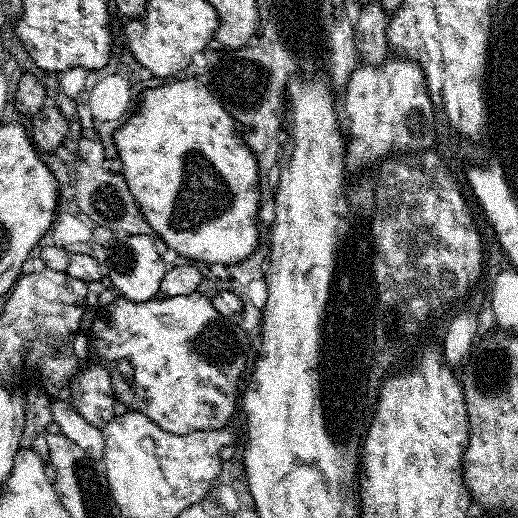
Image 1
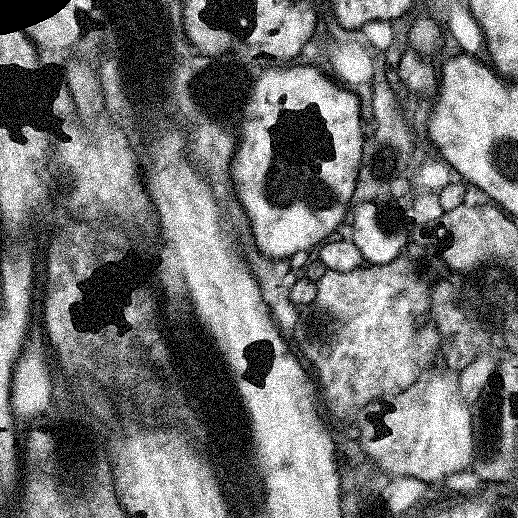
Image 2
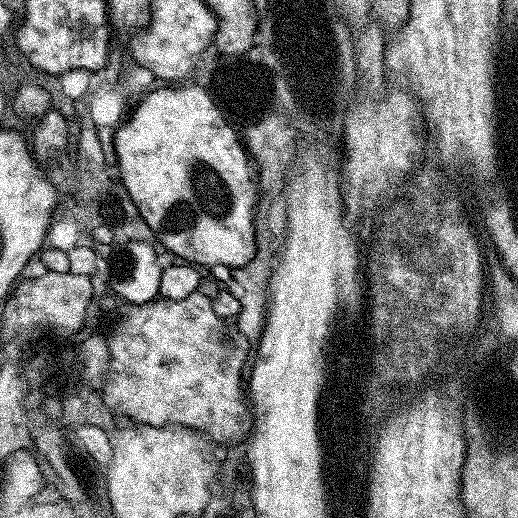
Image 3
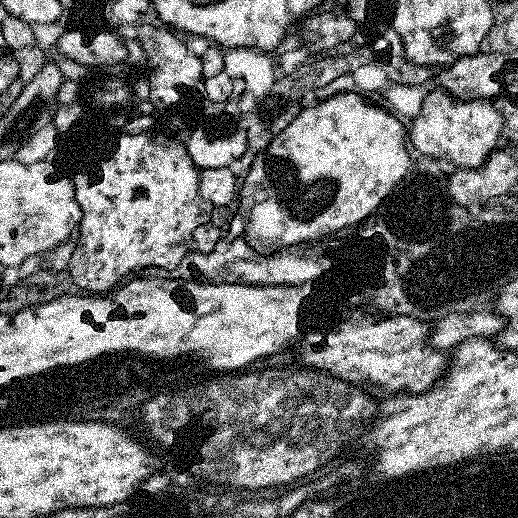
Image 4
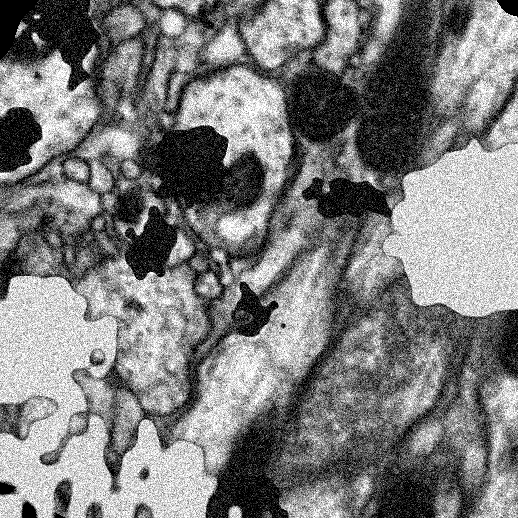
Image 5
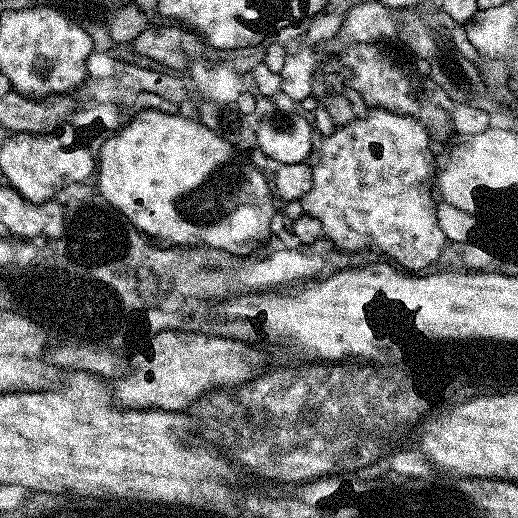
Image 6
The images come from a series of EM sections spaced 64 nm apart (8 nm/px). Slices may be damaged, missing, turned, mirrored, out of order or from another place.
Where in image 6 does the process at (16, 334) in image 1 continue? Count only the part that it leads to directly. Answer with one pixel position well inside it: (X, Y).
(298, 80)

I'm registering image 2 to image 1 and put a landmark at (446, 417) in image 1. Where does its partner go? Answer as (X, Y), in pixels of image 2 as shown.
(130, 468)

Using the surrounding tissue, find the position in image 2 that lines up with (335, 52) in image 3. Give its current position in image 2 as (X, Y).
(121, 86)

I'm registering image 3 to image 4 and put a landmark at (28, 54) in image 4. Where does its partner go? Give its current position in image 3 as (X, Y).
(7, 438)

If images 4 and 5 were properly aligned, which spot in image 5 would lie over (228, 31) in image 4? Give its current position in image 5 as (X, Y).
(62, 138)

